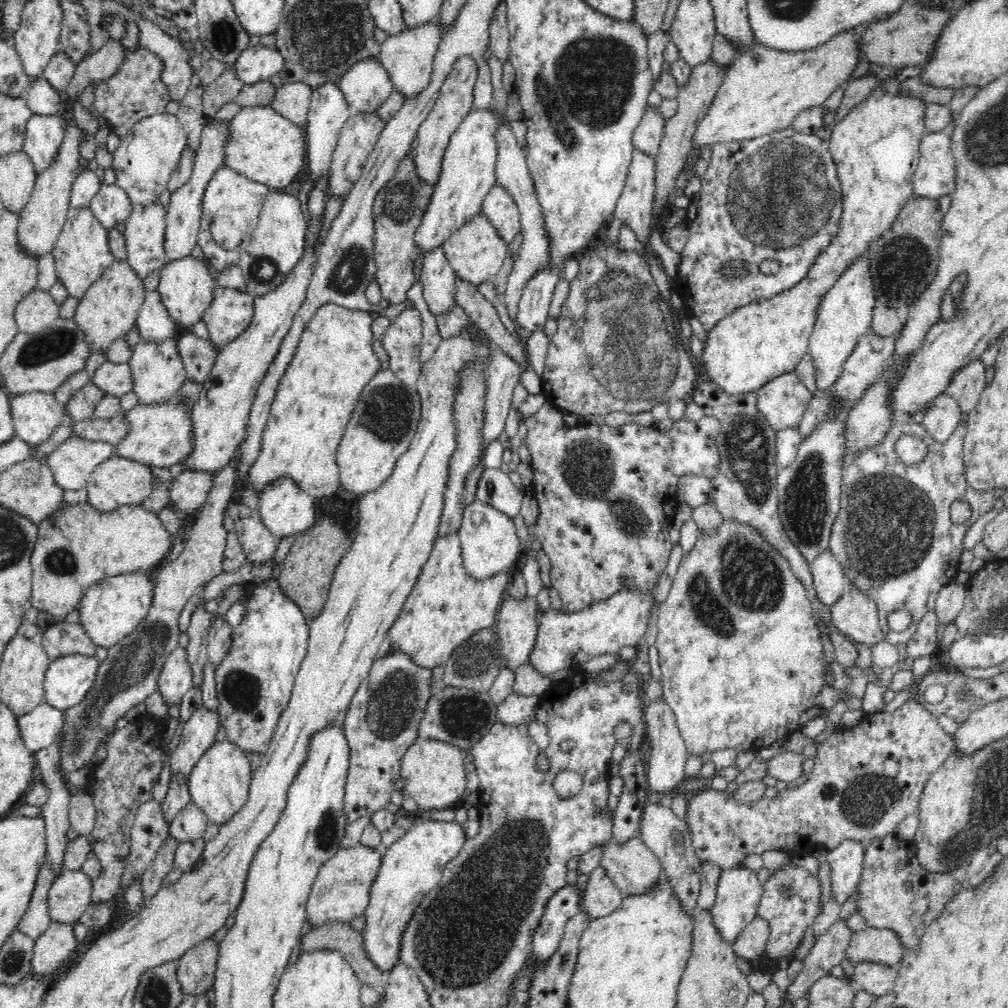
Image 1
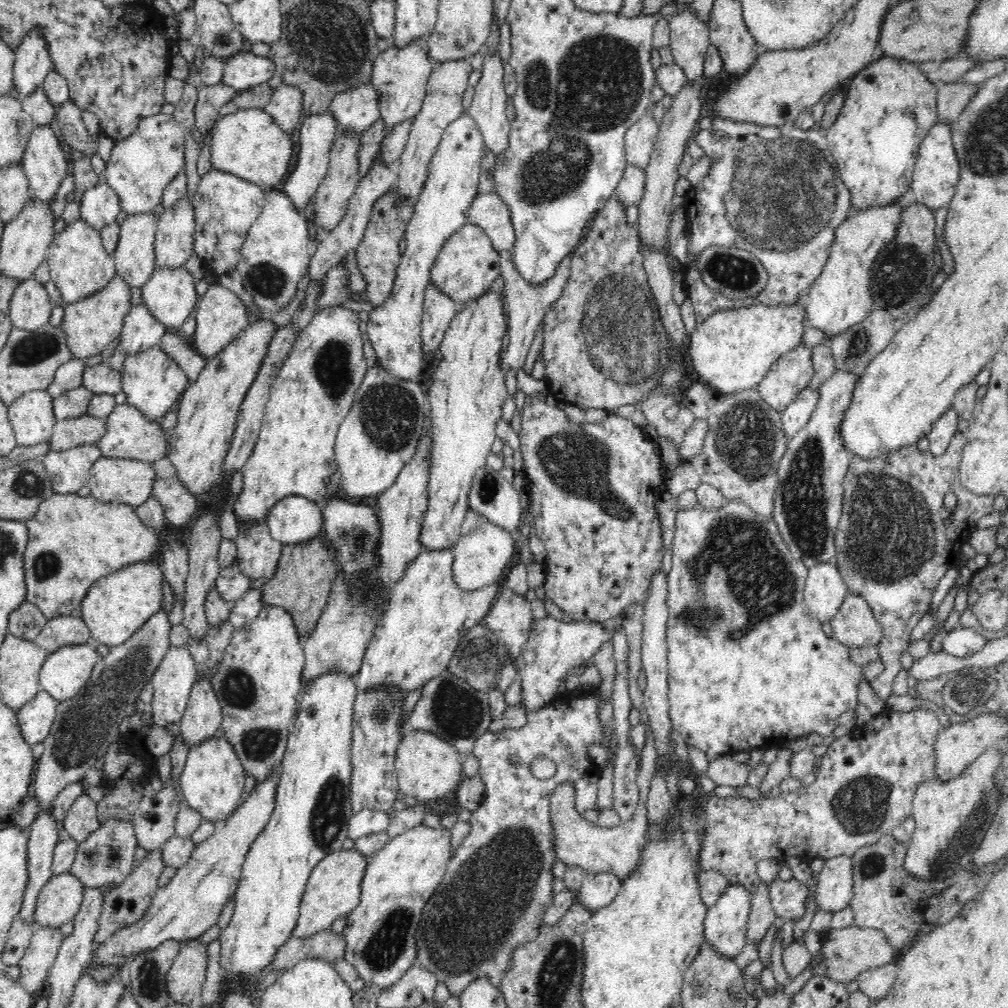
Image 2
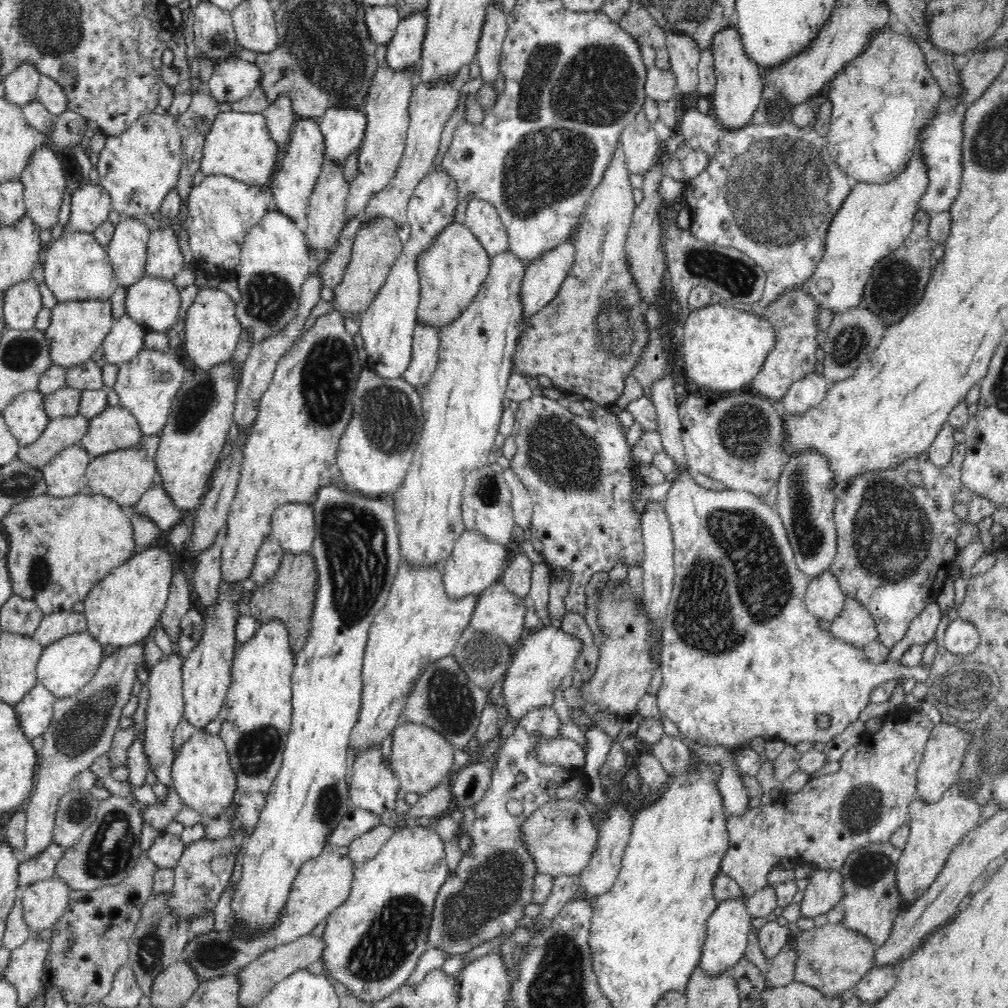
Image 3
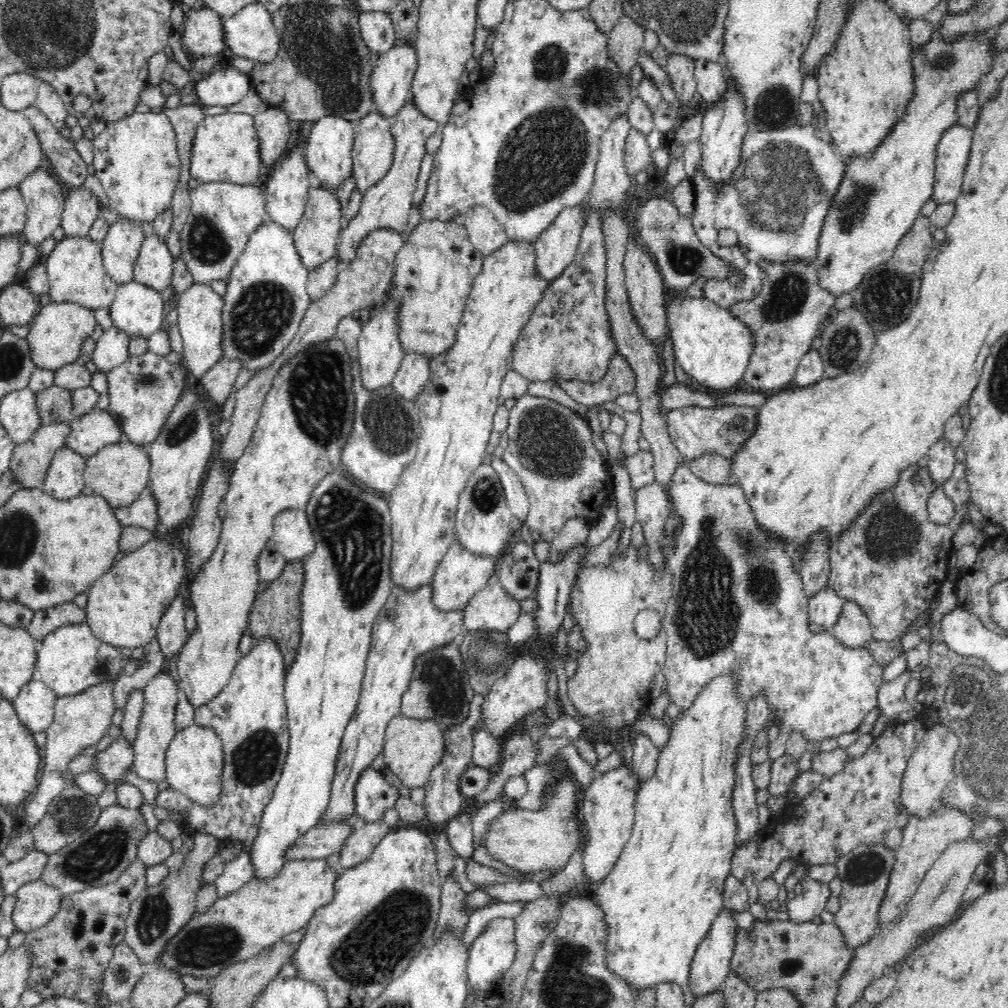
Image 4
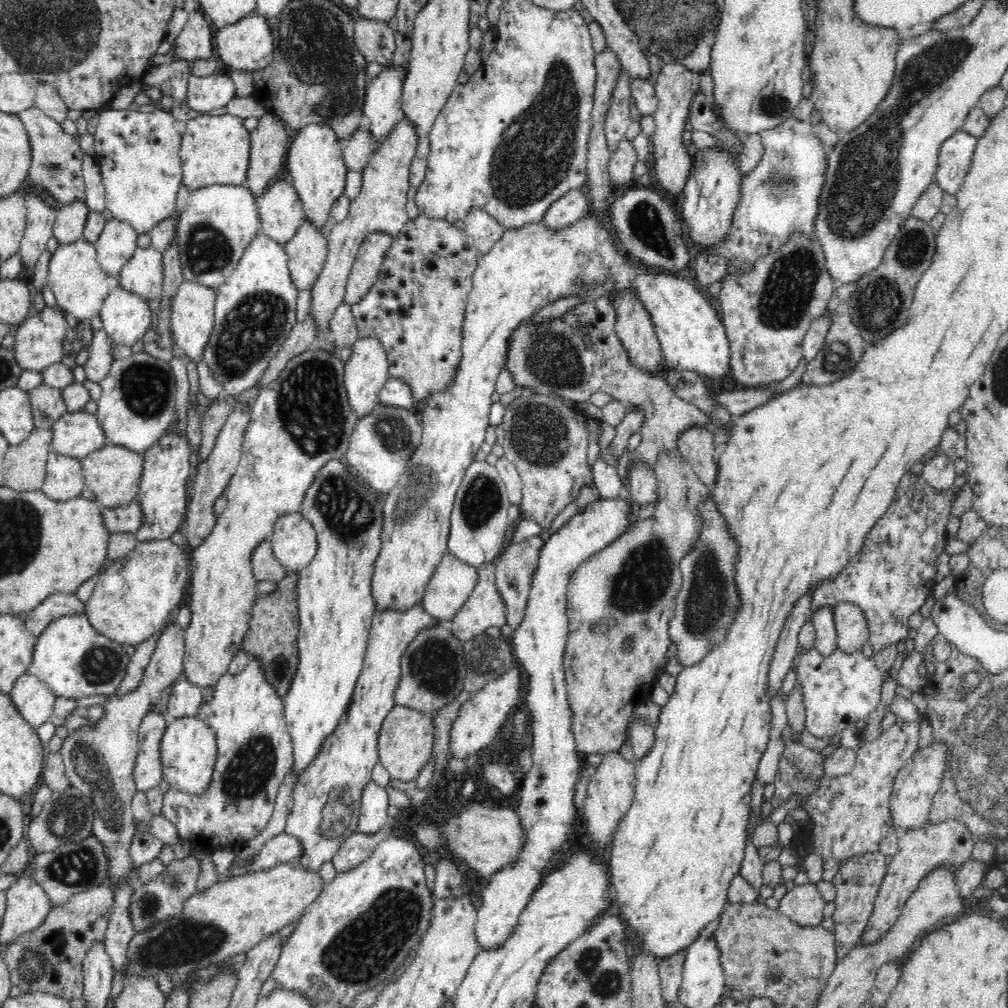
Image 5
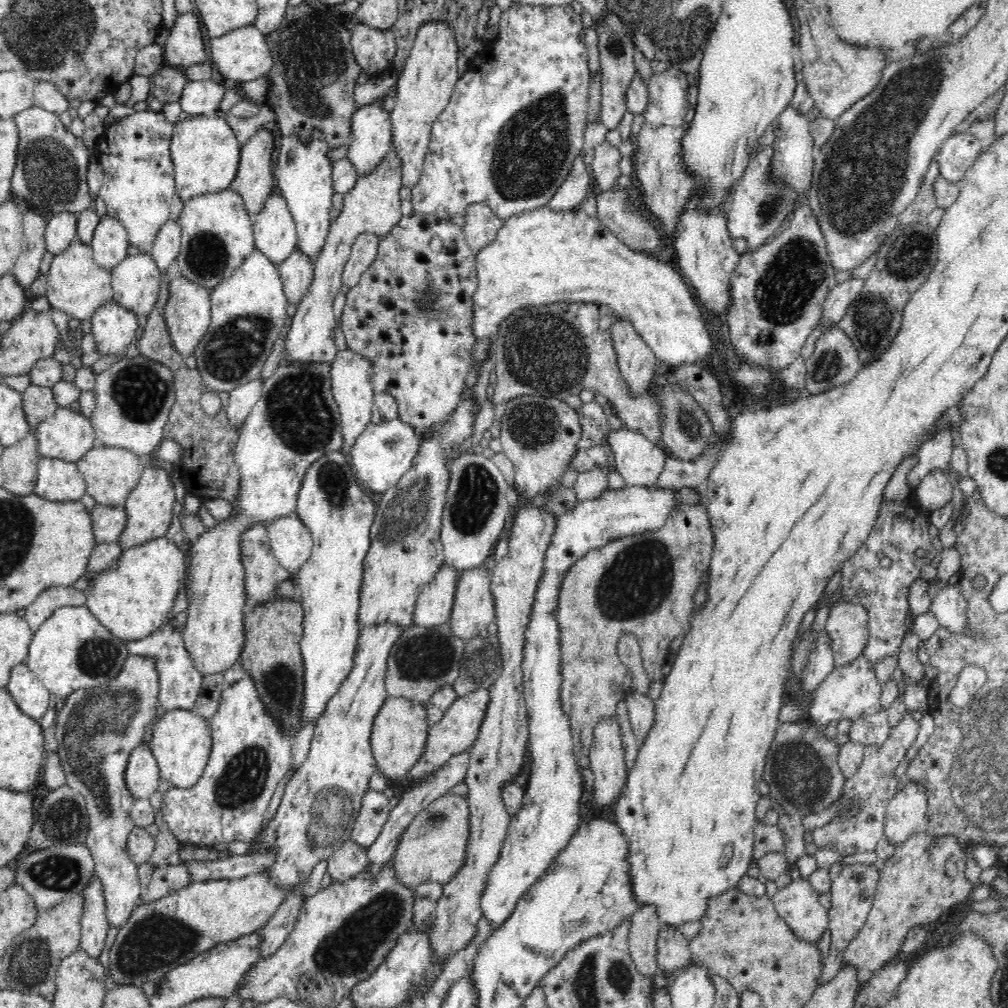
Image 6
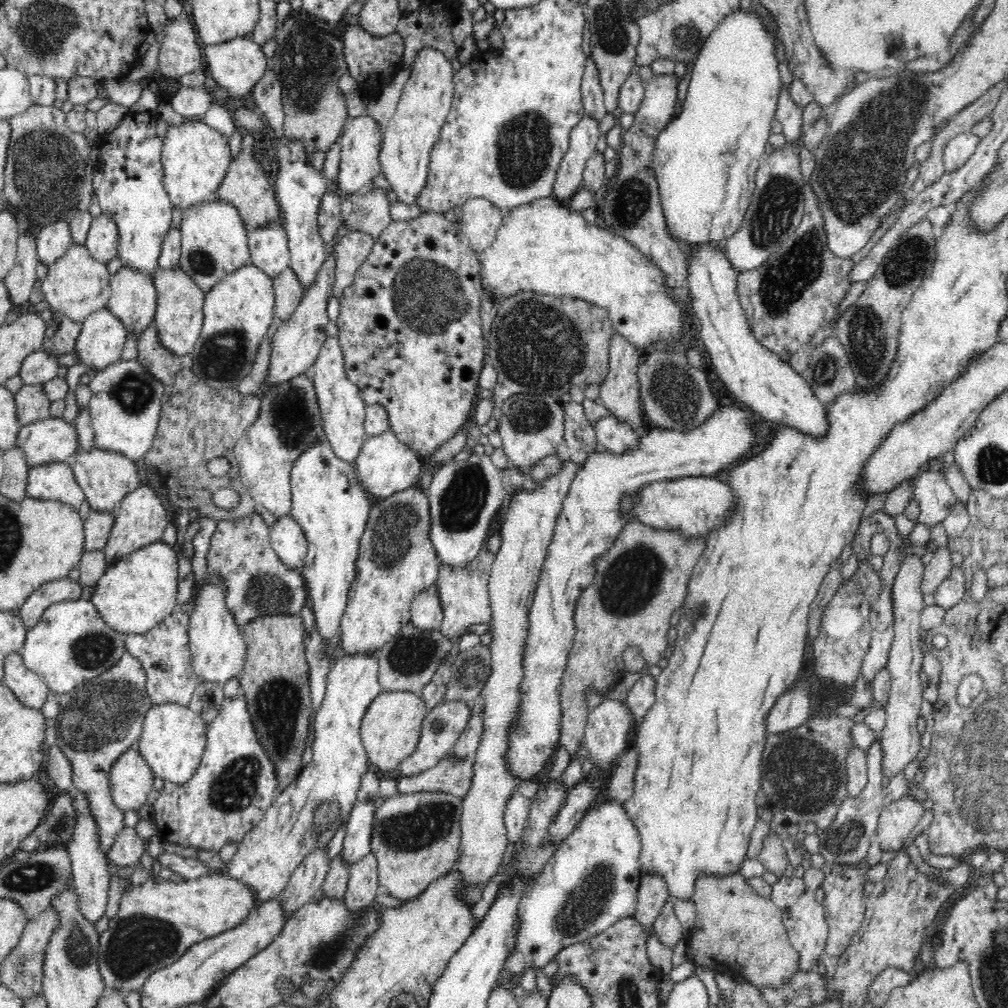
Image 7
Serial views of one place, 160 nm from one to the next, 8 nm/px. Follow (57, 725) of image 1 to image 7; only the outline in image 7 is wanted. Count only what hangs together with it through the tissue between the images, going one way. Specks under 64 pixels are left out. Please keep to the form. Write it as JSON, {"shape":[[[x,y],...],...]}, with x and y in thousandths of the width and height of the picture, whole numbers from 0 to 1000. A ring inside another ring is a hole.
{"shape":[[[10,647],[4,655],[2,677],[17,690],[17,693],[34,704],[41,704],[48,690],[47,679],[24,659],[21,649]]]}

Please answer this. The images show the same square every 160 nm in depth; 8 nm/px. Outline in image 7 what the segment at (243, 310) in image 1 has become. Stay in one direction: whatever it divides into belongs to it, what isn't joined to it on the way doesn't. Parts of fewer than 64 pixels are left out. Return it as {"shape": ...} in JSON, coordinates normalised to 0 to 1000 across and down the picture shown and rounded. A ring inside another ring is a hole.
{"shape":[[[157,267],[152,278],[156,289],[152,321],[160,341],[178,355],[189,351],[201,324],[203,291],[180,267]]]}

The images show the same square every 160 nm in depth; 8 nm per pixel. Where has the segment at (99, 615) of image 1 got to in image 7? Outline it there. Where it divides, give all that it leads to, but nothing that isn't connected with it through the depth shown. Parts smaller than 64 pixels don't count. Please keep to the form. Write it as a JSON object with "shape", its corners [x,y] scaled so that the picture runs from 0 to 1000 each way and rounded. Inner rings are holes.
{"shape":[[[157,537],[109,560],[86,592],[105,619],[119,629],[143,629],[176,605],[178,544]]]}

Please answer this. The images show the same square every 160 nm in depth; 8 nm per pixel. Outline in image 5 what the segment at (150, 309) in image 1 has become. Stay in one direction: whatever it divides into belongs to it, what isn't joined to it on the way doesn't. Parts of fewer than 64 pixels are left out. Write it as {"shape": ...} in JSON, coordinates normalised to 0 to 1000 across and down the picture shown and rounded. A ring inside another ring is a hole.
{"shape":[[[103,327],[92,330],[93,335],[88,345],[89,351],[82,365],[85,376],[98,380],[109,367],[113,342]]]}

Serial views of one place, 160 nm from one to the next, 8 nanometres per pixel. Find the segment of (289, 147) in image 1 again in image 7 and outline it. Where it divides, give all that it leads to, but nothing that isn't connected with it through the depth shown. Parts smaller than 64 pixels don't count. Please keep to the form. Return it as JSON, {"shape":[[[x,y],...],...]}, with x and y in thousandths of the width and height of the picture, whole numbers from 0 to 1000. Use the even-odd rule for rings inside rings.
{"shape":[[[183,119],[179,125],[167,126],[163,136],[161,151],[161,168],[163,188],[175,206],[187,206],[204,199],[214,197],[214,188],[220,183],[230,158],[227,137],[206,125],[201,119]]]}

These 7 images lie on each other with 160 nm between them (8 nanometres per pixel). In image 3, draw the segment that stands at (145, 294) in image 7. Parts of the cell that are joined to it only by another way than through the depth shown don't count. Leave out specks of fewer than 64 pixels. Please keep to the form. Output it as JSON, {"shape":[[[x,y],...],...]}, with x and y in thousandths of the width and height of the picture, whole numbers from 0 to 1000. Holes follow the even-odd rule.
{"shape":[[[171,222],[165,224],[165,226],[149,228],[145,246],[145,264],[143,264],[144,274],[172,278],[184,266],[183,252],[179,249],[177,235],[175,235],[173,228],[174,226]]]}

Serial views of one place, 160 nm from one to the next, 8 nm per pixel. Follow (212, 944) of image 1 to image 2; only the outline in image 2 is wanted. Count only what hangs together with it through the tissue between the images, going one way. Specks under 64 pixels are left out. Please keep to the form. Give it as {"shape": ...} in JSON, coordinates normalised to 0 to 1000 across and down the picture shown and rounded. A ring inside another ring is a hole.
{"shape":[[[192,933],[181,939],[175,947],[165,966],[165,983],[171,995],[192,999],[199,990],[206,956],[204,940],[205,938]]]}

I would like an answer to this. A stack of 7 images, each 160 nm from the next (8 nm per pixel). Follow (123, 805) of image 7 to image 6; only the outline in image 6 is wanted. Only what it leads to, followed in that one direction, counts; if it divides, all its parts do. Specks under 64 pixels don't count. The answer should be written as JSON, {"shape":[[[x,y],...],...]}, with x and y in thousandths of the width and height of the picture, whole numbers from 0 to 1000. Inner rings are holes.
{"shape":[[[141,735],[129,748],[124,774],[134,794],[147,793],[156,784],[158,761],[147,736]]]}

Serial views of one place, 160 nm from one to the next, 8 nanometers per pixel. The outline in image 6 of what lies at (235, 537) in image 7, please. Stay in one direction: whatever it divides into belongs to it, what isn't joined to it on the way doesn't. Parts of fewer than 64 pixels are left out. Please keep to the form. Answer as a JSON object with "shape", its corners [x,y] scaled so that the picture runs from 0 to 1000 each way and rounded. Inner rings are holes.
{"shape":[[[256,520],[246,522],[246,526],[238,534],[238,542],[244,580],[244,602],[282,594],[274,589],[273,582],[281,575],[291,575],[291,570],[269,550],[265,523]]]}

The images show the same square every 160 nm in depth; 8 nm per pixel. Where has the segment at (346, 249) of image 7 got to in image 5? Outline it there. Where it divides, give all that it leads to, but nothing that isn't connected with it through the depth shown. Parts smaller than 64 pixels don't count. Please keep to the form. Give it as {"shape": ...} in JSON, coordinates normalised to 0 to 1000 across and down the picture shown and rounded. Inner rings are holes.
{"shape":[[[367,231],[361,236],[345,273],[341,301],[347,305],[356,302],[373,283],[389,240],[391,235],[385,231]]]}

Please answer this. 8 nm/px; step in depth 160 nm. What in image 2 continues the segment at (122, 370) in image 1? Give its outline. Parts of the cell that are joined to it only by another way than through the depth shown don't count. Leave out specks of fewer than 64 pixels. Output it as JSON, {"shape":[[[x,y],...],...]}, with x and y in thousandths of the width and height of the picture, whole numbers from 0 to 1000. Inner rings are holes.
{"shape":[[[105,360],[84,364],[81,371],[81,382],[92,391],[114,392],[121,388],[121,370]]]}

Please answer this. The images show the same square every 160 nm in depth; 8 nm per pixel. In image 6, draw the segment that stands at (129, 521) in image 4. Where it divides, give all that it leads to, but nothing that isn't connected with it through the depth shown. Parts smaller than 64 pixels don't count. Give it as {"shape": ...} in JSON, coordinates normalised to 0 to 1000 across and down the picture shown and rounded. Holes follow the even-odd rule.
{"shape":[[[96,499],[90,510],[91,526],[96,539],[116,538],[125,522],[123,503],[108,503]]]}

